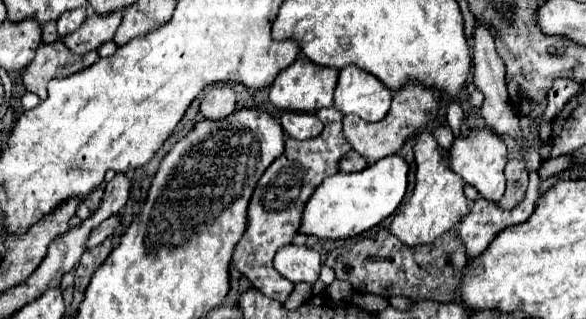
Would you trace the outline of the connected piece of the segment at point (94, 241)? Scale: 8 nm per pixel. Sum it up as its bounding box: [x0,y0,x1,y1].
[86,215,120,249]

